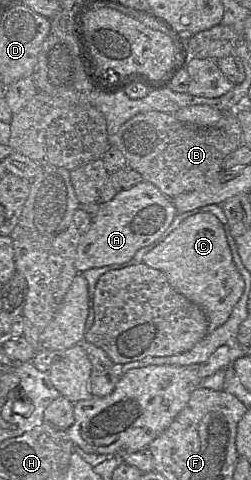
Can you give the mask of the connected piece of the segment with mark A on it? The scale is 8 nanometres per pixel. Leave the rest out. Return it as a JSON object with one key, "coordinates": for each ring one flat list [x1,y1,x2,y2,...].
{"coordinates":[[142,181,128,189,122,189,109,202,100,204,89,230,82,234,74,262,78,273,113,264,126,263,136,252,157,240,169,227,177,211,171,198,155,185]]}

